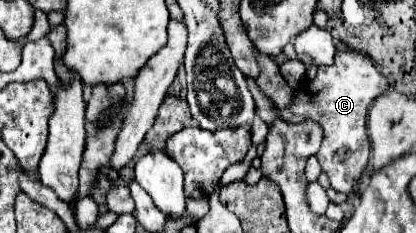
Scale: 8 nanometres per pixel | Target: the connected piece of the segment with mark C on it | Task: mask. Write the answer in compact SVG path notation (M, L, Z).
M346 50L336 52L332 66L324 66L324 88L320 92L306 94L304 90L296 92L296 100L288 110L292 114L302 116L304 120L318 122L326 136L323 137L322 146L317 152L317 159L322 172L328 176L332 188L336 192L350 194L354 188L354 180L358 182L362 170L370 158L370 142L366 134L366 114L370 102L388 90L388 78L380 74L374 62L360 52Z

